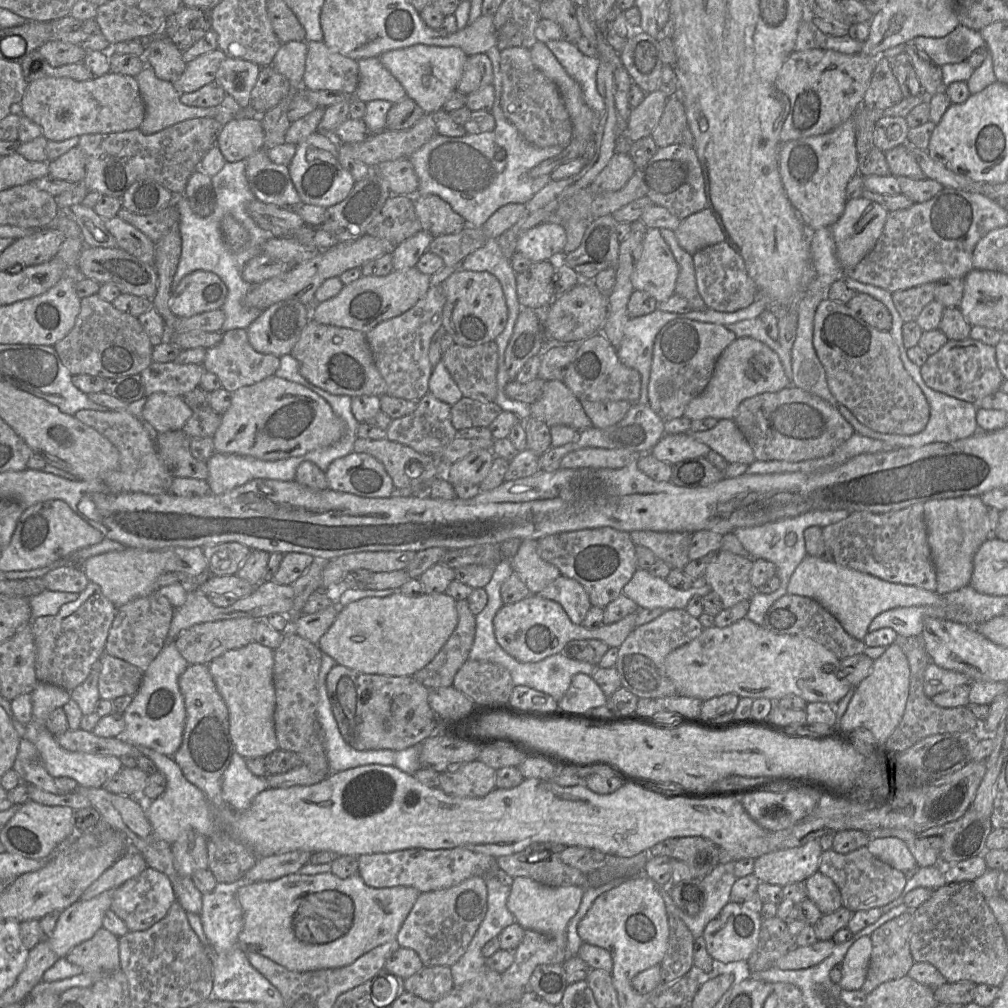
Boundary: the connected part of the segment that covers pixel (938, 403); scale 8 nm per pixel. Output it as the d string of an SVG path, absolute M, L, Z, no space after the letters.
M846 278L843 280L846 283L847 287L849 287L850 289L857 291L858 293L868 294L887 307L892 316L892 326L889 333L891 334L899 348L900 358L903 363L903 366L905 370L909 373L909 375L912 377L912 379L915 381L915 383L920 387L930 406L929 421L922 432L915 435L897 435L876 432L862 425L845 406L839 404L836 409L842 415L842 417L852 426L855 433L872 439L881 440L896 448L923 447L927 444L935 442L951 442L973 436L979 430L976 421L976 413L978 407L973 403L969 403L964 400L960 400L947 394L944 394L942 392L933 390L926 385L920 373L921 367L914 364L907 356L907 349L904 347L902 336L902 327L905 322L902 320L901 316L899 315L898 311L894 306L894 303L892 301L892 293L885 289L870 284L864 284L851 278Z

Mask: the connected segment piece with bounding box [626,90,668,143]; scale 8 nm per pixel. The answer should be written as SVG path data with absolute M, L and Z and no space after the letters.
M657 90L646 94L643 101L629 114L626 126L626 138L630 143L651 136L664 111L668 97Z

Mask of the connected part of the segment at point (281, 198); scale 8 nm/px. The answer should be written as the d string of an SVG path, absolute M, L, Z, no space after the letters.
M263 148L247 159L246 178L256 199L264 203L274 204L288 211L298 212L304 205L291 180L286 165L274 163Z

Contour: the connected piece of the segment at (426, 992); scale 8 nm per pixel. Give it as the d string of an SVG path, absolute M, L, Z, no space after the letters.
M449 966L423 967L404 981L406 992L431 1003L448 995L453 988L454 983Z

